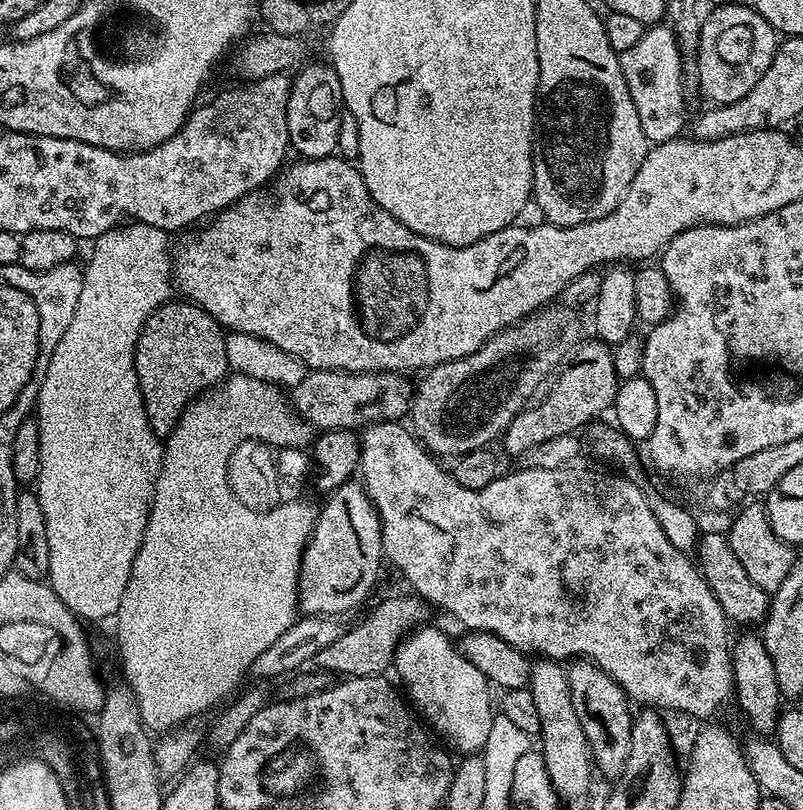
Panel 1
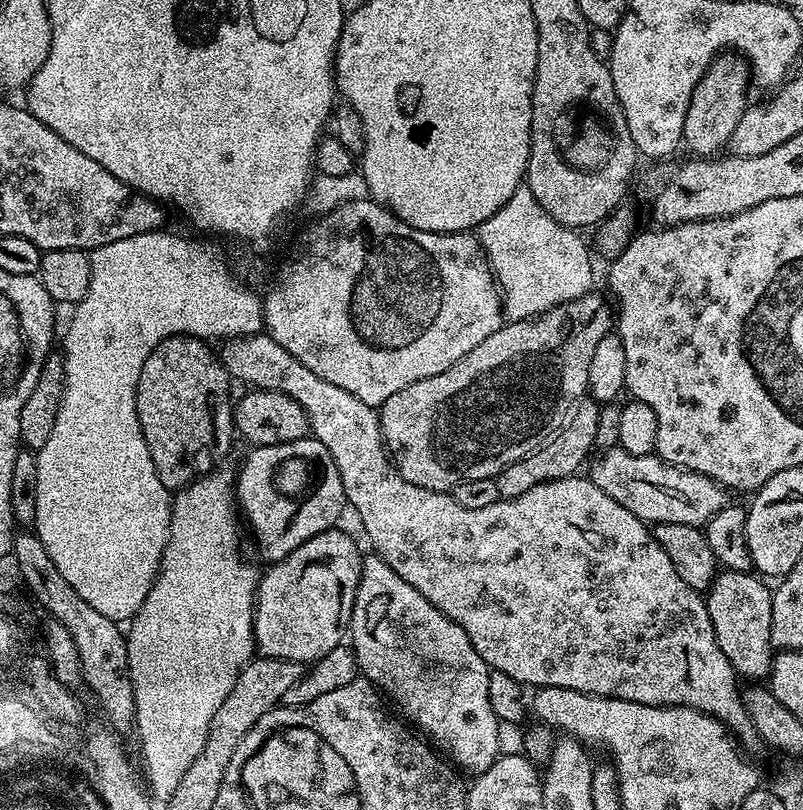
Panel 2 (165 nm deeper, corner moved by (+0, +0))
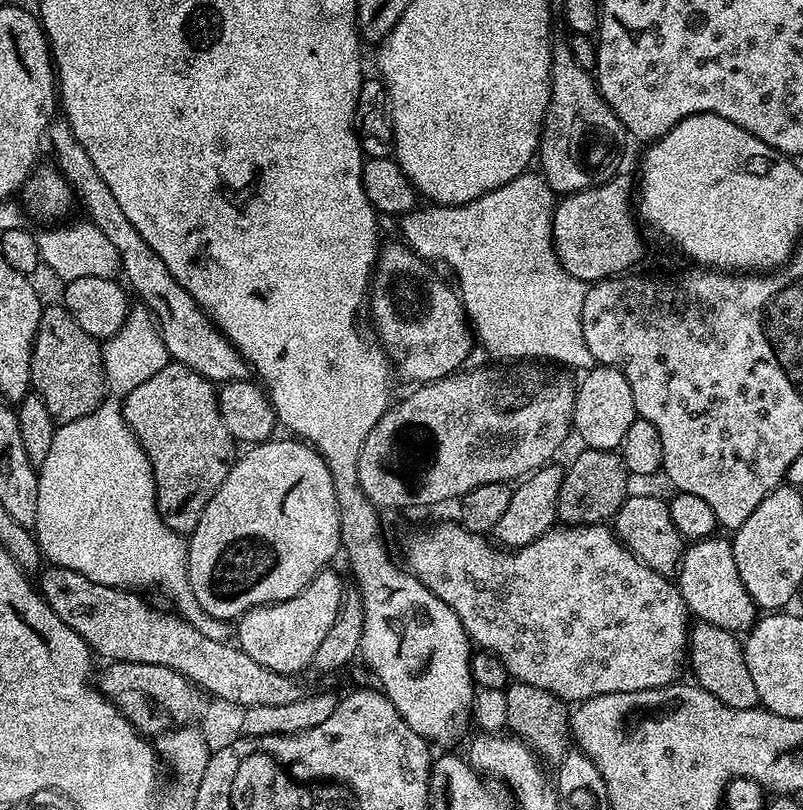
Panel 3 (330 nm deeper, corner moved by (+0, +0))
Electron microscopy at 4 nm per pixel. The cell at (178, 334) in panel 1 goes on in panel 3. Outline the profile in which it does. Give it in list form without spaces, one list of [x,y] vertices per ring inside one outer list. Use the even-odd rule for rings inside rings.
[[[170,362],[154,378],[131,388],[123,397],[122,411],[152,467],[160,517],[170,530],[192,533],[202,510],[206,510],[206,502],[226,482],[226,474],[238,456],[237,441],[222,422],[217,385],[190,370],[190,366]]]

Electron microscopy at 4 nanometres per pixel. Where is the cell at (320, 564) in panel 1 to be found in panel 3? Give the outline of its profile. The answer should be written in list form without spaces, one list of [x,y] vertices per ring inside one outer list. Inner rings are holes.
[[[332,571],[318,573],[294,598],[277,604],[263,604],[244,613],[235,625],[238,647],[250,654],[254,662],[275,672],[300,674],[296,672],[302,671],[307,664],[309,667],[346,599],[344,584],[339,574]]]

